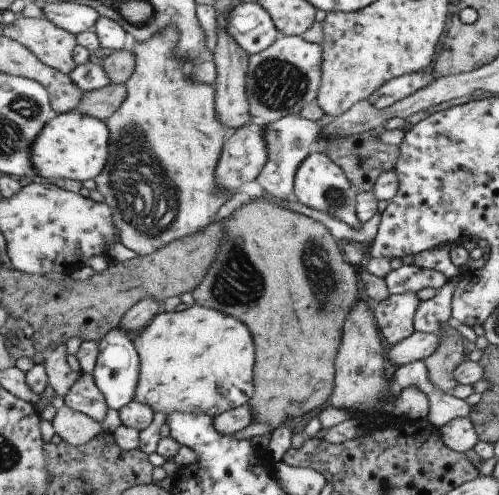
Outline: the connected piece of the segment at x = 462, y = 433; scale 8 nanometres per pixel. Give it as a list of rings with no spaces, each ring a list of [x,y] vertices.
[[[469,417],[454,418],[440,430],[446,446],[458,452],[468,452],[480,442],[475,426]]]

